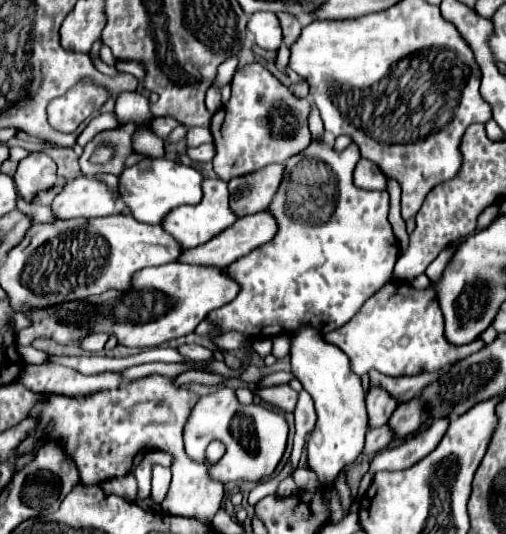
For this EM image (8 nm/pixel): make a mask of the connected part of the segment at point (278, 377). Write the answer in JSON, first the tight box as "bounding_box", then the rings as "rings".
{"bounding_box":[260,372,294,386],"rings":[[[274,372],[268,374],[260,380],[260,386],[280,386],[280,384],[288,384],[290,380],[294,380],[292,372]]]}

